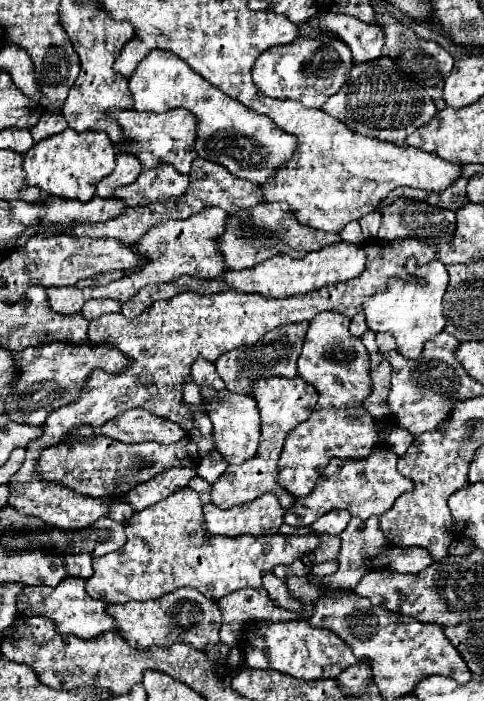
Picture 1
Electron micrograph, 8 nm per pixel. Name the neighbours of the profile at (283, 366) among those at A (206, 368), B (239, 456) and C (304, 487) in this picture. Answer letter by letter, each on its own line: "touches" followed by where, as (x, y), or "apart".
A: touches (219, 375)
B: touches (236, 392)
C: touches (301, 348)

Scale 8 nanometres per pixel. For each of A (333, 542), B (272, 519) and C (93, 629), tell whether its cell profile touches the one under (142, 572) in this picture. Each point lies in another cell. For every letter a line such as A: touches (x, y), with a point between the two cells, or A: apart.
A: touches (318, 545)
B: touches (228, 535)
C: touches (90, 595)

